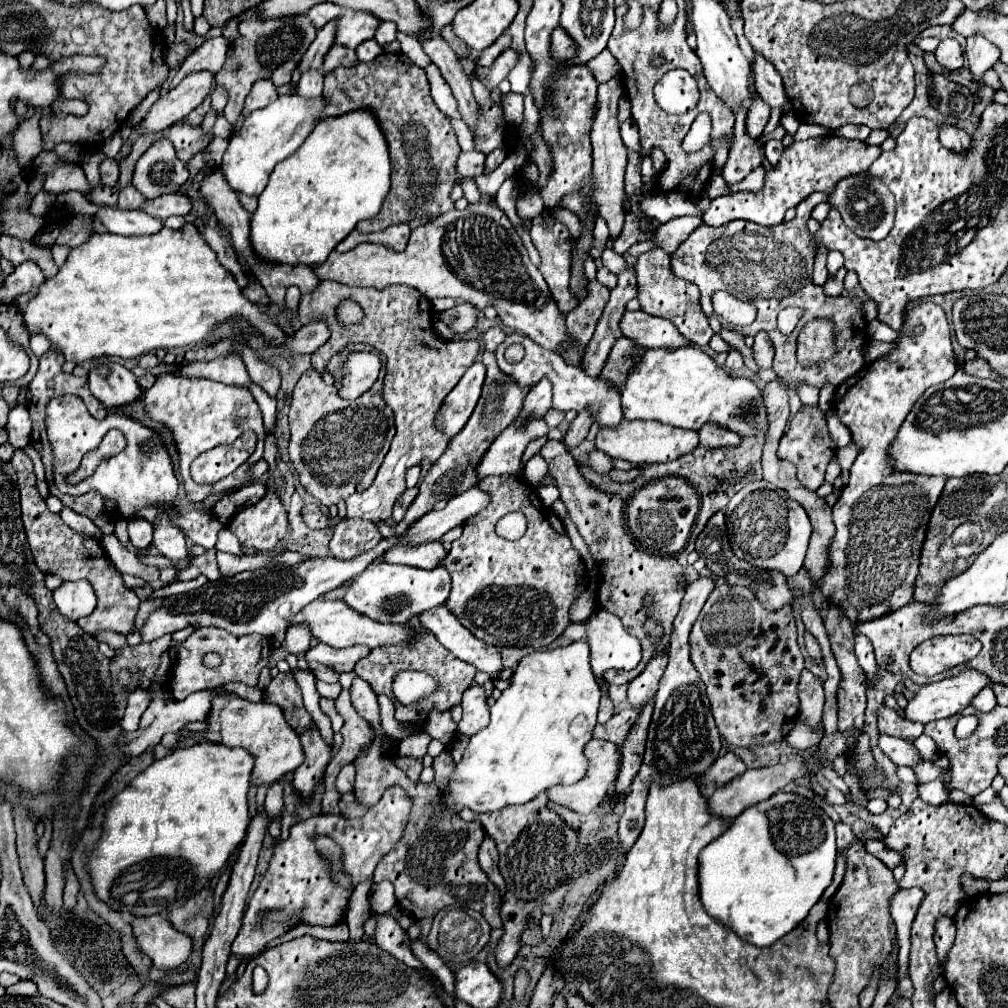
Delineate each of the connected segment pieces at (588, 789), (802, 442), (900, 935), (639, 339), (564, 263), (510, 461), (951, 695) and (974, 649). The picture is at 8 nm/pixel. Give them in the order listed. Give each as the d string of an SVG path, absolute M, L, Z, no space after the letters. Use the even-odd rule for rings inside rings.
M591 740L585 748L585 754L589 758L589 770L587 774L571 784L571 786L555 786L549 790L549 800L561 804L561 806L567 806L579 814L591 814L593 810L599 808L599 804L603 802L603 798L609 794L613 782L617 780L619 776L619 746L615 746L613 742L607 742L607 740Z
M803 406L795 418L791 420L789 430L783 434L781 442L779 442L779 450L777 456L781 460L791 462L797 468L797 480L811 492L815 492L825 480L825 468L831 462L831 458L835 456L835 444L829 438L827 432L827 424L825 424L825 414L817 408L817 406Z
M899 888L895 892L895 898L891 898L891 916L895 920L897 942L901 946L898 953L898 982L908 973L909 932L921 900L923 900L923 892L919 888L909 888L909 890Z
M625 312L621 318L621 330L625 338L635 340L643 348L685 348L691 346L691 342L677 332L675 324L671 324L665 318L649 316L647 312Z
M545 208L539 216L532 219L532 225L530 236L542 260L541 268L539 268L539 270L541 270L541 274L543 274L543 278L545 278L549 290L551 290L551 296L553 296L553 300L555 300L559 312L561 312L563 316L567 316L567 314L575 308L575 304L577 304L575 298L573 298L573 294L569 292L569 280L571 276L570 233L567 227L554 218L551 210L547 208ZM543 216L549 218L549 222L547 222L545 227L541 224L541 222L543 222Z
M527 418L523 428L515 428L515 422L509 424L497 438L495 444L483 454L479 460L479 484L487 476L501 476L501 474L519 474L521 472L521 456L527 444L535 438L547 434L547 424L543 418Z
M965 668L957 676L923 686L907 704L905 716L921 724L955 716L971 706L973 696L989 684L991 680L987 680L987 676L975 672L973 668Z
M935 636L911 652L911 670L921 676L935 676L981 652L975 636Z

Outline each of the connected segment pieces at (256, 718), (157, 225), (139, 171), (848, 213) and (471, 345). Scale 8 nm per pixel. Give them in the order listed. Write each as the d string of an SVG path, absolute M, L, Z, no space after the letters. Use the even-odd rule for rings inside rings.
M237 694L217 696L207 718L207 726L207 734L201 732L203 738L225 746L241 746L255 756L251 782L277 782L281 776L293 772L303 762L303 746L299 742L299 734L287 724L283 710L277 704L269 704L263 700L249 702Z
M99 204L99 210L95 218L101 220L101 224L115 234L121 236L143 236L143 234L155 234L163 228L161 220L151 218L149 214L141 210L121 210L117 206Z
M161 140L153 144L139 160L133 172L133 184L145 198L173 194L189 178L189 170L175 156L173 144Z
M857 174L857 176L849 176L843 178L835 192L829 194L829 204L835 206L845 224L861 238L871 238L871 240L883 240L889 230L893 228L893 216L895 216L895 200L891 196L891 192L887 190L885 184L881 184L881 180L877 178L869 178L867 174Z
M323 280L321 284L317 284L317 288L309 294L301 294L301 302L299 302L299 322L301 324L311 324L315 320L323 320L325 324L329 324L331 328L331 338L317 350L311 354L311 366L317 368L317 372L323 376L323 380L327 384L331 384L331 374L327 372L327 362L343 352L349 344L369 344L373 348L377 348L379 352L383 352L387 356L387 374L383 378L383 400L385 404L395 412L395 438L391 442L391 448L377 472L377 478L373 480L373 484L359 494L353 494L347 498L347 516L349 518L363 518L369 522L387 522L391 520L391 510L395 500L403 494L405 490L405 472L415 466L421 464L423 458L429 458L432 463L439 460L439 456L447 450L447 444L451 442L443 432L439 432L439 428L435 428L435 416L445 400L445 396L453 390L453 386L459 382L459 378L465 374L465 370L475 362L475 356L481 350L479 342L453 342L453 340L445 340L441 336L435 334L433 330L433 320L431 320L431 304L427 300L427 296L423 296L419 290L411 288L411 286L387 286L383 290L377 288L349 288L343 286L339 282L331 282L331 280ZM345 298L353 298L355 302L359 302L365 310L365 318L359 326L353 328L341 328L339 322L335 320L335 308L341 300Z

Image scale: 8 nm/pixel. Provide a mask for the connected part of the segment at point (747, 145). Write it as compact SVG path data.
M735 112L735 144L721 174L729 184L741 182L753 168L761 166L765 160L763 144L757 138L747 136L745 120L747 116L743 116L743 112Z

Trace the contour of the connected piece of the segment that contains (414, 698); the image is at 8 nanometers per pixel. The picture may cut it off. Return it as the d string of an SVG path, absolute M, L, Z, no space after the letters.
M401 670L393 681L393 693L397 702L401 704L413 704L419 702L433 692L439 690L439 684L427 674L417 670Z

